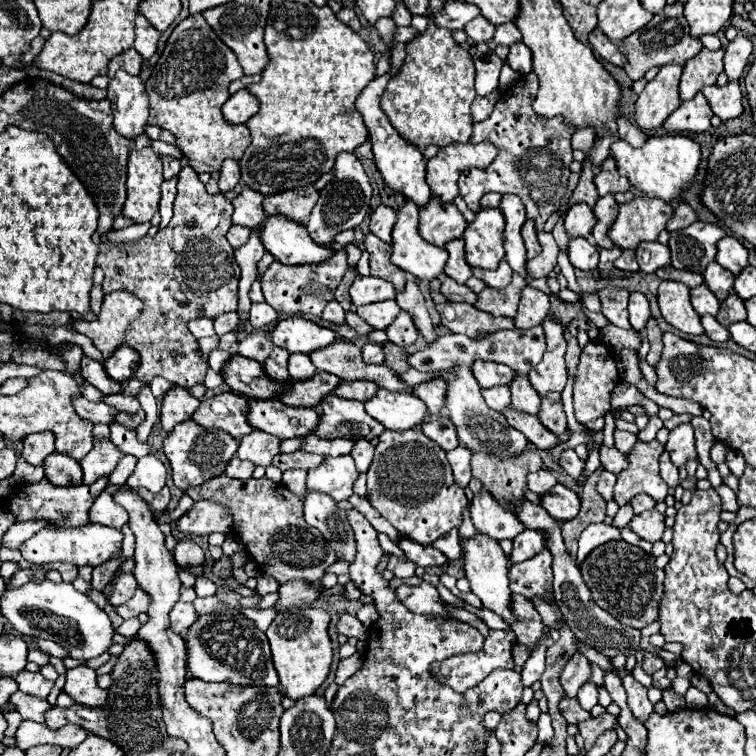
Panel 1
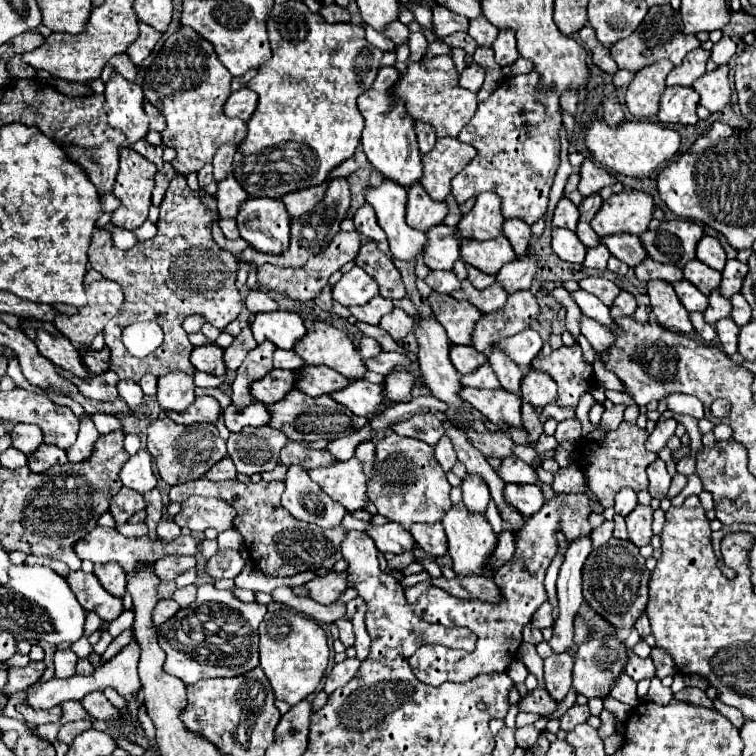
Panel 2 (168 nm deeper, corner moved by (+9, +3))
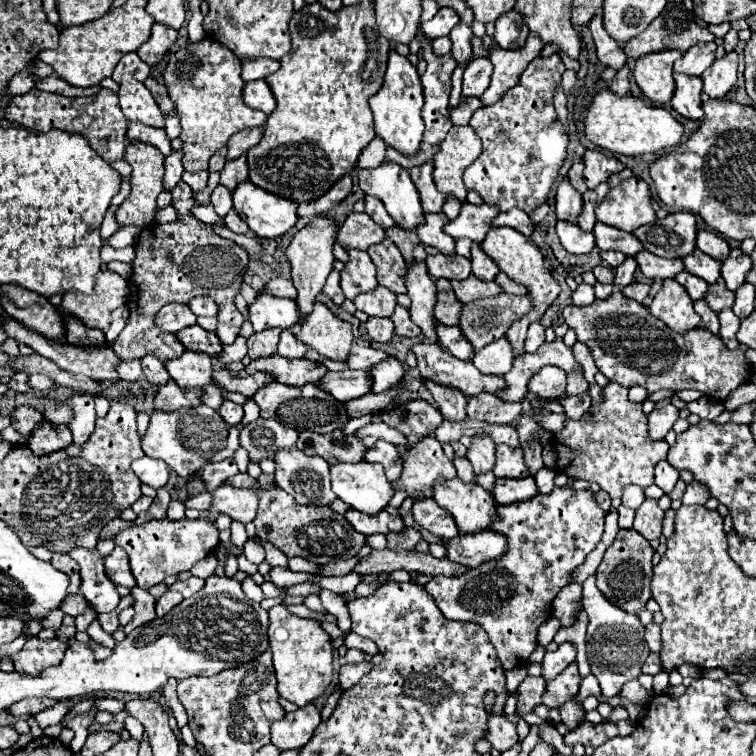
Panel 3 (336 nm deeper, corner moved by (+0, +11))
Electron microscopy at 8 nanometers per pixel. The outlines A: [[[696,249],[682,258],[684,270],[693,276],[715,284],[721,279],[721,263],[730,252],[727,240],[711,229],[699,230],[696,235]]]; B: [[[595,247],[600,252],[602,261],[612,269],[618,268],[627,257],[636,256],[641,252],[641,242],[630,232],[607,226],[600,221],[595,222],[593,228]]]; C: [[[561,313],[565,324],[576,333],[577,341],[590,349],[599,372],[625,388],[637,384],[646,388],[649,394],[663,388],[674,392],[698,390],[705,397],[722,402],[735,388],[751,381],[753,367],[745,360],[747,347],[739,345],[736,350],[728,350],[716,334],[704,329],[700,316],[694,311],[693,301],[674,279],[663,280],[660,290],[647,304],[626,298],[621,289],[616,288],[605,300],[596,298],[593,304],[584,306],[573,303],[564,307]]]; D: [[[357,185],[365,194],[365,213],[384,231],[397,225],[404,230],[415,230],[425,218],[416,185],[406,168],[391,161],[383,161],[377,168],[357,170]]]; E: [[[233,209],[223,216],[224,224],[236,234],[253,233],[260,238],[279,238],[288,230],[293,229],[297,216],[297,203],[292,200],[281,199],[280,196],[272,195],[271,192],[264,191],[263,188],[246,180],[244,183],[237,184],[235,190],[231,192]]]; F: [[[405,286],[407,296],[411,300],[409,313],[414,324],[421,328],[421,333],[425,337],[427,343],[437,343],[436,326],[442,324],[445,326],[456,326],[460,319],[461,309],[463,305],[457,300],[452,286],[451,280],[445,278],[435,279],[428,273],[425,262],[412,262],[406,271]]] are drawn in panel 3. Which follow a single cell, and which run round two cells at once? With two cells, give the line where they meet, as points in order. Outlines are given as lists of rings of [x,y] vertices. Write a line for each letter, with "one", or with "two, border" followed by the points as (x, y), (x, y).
A: two, border (696, 249), (709, 255), (721, 262)
B: two, border (600, 252), (602, 250), (617, 250), (626, 257)
C: two, border (646, 304), (646, 308), (655, 317), (677, 333), (683, 333), (688, 329), (701, 326)
D: two, border (365, 195), (369, 194), (377, 197), (395, 224)
E: two, border (233, 209), (242, 220), (250, 231)
F: two, border (435, 279), (436, 299), (432, 308), (432, 318), (437, 323)

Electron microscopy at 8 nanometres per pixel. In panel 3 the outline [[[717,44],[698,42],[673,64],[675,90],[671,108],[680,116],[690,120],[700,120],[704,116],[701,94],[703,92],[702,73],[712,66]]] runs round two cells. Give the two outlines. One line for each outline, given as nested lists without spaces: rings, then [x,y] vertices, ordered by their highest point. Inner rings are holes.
[[[698,42],[673,64],[673,73],[688,74],[690,76],[702,77],[702,73],[712,66],[717,44],[712,42]]]
[[[673,73],[675,90],[671,99],[671,108],[680,116],[690,120],[700,120],[704,116],[701,94],[703,81],[701,77],[688,74]]]

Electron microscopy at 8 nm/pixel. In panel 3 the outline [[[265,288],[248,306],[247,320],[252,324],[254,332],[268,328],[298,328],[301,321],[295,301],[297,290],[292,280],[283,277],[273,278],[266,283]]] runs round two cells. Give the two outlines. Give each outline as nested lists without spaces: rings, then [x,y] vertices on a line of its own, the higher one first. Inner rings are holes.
[[[283,277],[273,278],[268,281],[265,285],[265,290],[271,295],[279,297],[290,298],[295,300],[297,296],[297,290],[291,279]]]
[[[264,292],[257,294],[256,300],[248,306],[248,319],[254,332],[261,332],[268,328],[282,330],[298,328],[301,323],[297,313],[296,301]]]

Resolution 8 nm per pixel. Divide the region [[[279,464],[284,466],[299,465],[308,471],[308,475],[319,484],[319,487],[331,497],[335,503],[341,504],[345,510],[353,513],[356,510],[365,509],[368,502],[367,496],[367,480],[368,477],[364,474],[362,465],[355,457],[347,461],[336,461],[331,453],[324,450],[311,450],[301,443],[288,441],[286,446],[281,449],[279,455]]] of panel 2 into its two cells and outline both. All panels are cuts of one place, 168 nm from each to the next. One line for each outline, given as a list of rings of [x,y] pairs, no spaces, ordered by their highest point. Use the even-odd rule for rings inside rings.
[[[288,441],[279,455],[279,464],[288,467],[299,465],[307,471],[334,464],[335,461],[336,459],[326,449],[311,450],[311,448],[294,441]]]
[[[355,457],[335,461],[325,467],[309,469],[308,475],[335,503],[353,513],[365,509],[368,502],[367,480],[362,465]]]

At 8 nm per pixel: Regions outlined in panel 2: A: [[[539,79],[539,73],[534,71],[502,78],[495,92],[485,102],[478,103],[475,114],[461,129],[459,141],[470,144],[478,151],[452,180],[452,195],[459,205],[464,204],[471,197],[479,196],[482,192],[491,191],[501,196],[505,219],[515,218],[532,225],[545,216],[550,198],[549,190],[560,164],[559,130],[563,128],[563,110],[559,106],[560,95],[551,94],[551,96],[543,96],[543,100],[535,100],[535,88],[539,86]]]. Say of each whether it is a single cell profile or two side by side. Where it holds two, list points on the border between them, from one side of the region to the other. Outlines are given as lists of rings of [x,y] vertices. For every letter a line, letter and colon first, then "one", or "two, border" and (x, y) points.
A: one

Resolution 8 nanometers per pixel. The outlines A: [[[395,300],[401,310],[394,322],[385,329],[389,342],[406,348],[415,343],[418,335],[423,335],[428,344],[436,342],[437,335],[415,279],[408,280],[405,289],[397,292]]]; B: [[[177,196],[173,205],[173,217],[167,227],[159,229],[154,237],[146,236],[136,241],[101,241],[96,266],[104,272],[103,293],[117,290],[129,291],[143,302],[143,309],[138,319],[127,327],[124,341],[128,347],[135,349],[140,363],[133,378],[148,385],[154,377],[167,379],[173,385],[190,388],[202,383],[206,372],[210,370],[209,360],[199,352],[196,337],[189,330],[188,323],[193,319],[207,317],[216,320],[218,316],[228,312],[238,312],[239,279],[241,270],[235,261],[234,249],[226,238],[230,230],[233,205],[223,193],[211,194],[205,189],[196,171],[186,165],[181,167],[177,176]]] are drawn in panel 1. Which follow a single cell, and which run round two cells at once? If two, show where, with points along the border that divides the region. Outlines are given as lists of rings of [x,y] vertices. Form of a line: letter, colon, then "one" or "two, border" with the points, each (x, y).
A: two, border (401, 310), (405, 310), (410, 315), (419, 334)
B: one

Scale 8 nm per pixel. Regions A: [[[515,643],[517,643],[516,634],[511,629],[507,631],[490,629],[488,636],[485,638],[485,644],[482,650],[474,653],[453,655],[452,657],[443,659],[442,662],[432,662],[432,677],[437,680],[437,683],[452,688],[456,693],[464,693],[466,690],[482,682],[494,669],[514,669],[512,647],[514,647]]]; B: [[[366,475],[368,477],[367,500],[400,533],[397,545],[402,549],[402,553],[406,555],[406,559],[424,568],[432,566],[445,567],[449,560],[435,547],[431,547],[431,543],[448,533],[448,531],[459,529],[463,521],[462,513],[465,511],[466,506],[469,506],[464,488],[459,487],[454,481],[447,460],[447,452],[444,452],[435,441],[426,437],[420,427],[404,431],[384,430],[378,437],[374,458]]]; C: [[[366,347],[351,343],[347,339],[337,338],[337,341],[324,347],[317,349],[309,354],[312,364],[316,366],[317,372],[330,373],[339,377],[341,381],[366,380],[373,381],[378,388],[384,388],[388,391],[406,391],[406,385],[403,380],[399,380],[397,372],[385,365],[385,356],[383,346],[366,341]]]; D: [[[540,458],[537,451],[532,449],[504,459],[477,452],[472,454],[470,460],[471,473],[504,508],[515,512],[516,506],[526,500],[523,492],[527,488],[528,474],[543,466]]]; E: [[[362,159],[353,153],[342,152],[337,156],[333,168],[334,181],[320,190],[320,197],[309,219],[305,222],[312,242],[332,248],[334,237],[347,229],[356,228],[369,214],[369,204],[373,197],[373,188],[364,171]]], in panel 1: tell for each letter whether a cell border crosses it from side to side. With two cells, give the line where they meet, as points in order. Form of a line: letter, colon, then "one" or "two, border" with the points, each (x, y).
A: one
B: two, border (400, 534), (408, 536), (420, 545), (430, 545)
C: two, border (361, 347), (361, 355), (365, 362), (384, 364)
D: one
E: one

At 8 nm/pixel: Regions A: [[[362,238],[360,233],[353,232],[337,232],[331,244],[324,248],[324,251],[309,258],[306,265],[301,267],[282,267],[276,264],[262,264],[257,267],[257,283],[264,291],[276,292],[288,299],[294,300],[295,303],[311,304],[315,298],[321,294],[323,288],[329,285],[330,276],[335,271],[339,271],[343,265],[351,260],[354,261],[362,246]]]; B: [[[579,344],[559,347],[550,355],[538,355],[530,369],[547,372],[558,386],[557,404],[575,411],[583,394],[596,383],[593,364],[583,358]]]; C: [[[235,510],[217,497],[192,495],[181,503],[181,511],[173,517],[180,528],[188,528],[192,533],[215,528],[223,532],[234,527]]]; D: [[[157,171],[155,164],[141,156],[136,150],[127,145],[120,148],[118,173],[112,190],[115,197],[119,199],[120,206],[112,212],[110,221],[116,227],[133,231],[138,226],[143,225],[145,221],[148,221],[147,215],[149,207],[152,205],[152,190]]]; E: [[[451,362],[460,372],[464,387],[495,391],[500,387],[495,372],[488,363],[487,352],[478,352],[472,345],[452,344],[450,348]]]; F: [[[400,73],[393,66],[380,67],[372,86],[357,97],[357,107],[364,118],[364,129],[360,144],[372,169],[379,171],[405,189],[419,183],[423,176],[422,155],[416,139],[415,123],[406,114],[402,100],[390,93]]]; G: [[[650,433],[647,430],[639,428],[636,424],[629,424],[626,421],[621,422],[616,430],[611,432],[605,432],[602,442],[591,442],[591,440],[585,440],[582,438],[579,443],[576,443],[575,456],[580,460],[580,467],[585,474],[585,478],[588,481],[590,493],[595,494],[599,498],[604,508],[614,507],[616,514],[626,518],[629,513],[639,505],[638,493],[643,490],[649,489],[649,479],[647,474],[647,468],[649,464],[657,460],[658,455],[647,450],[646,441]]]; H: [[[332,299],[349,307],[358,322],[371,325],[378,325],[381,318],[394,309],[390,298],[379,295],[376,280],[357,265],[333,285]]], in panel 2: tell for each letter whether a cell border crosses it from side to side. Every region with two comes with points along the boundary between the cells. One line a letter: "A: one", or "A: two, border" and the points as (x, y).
A: one
B: one
C: one
D: one
E: two, border (488, 363), (483, 364), (469, 374), (462, 375)
F: one
G: two, border (638, 492), (632, 488), (622, 488), (613, 498), (614, 506)
H: two, border (378, 295), (371, 297), (361, 305), (354, 304), (349, 307)

